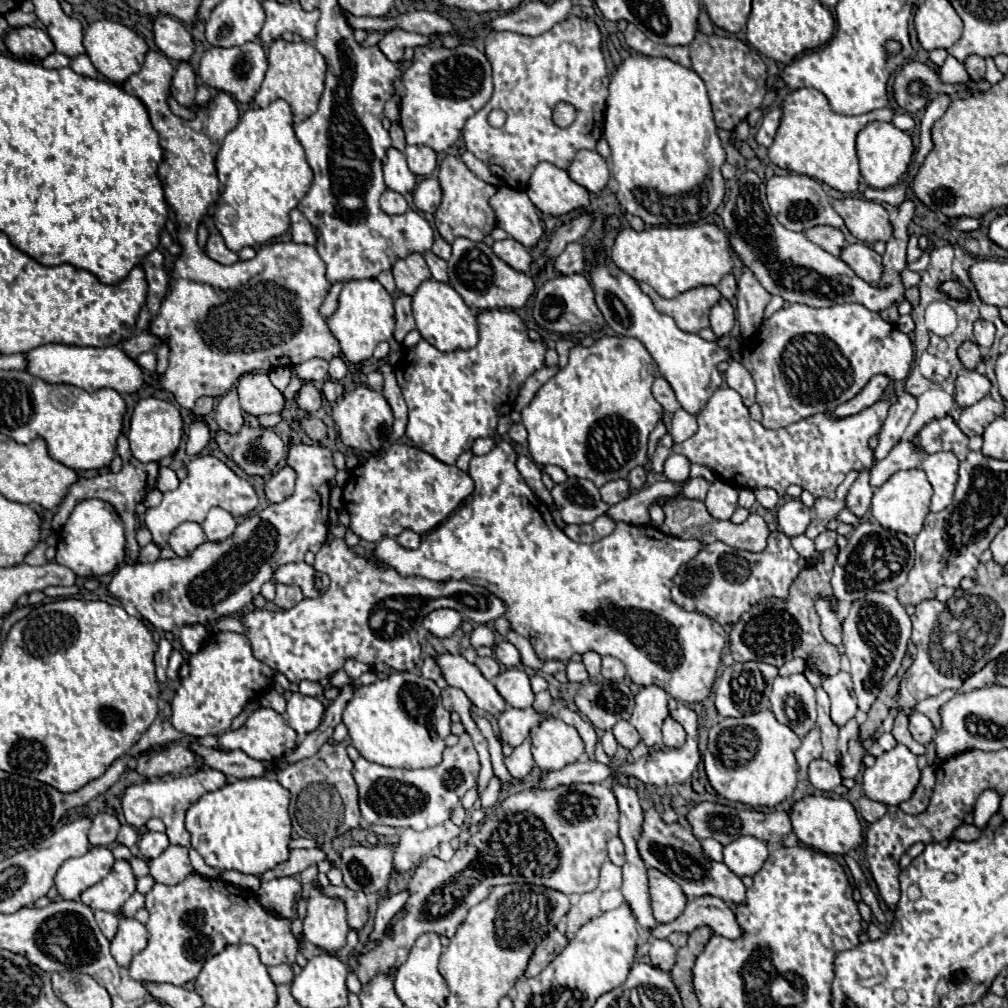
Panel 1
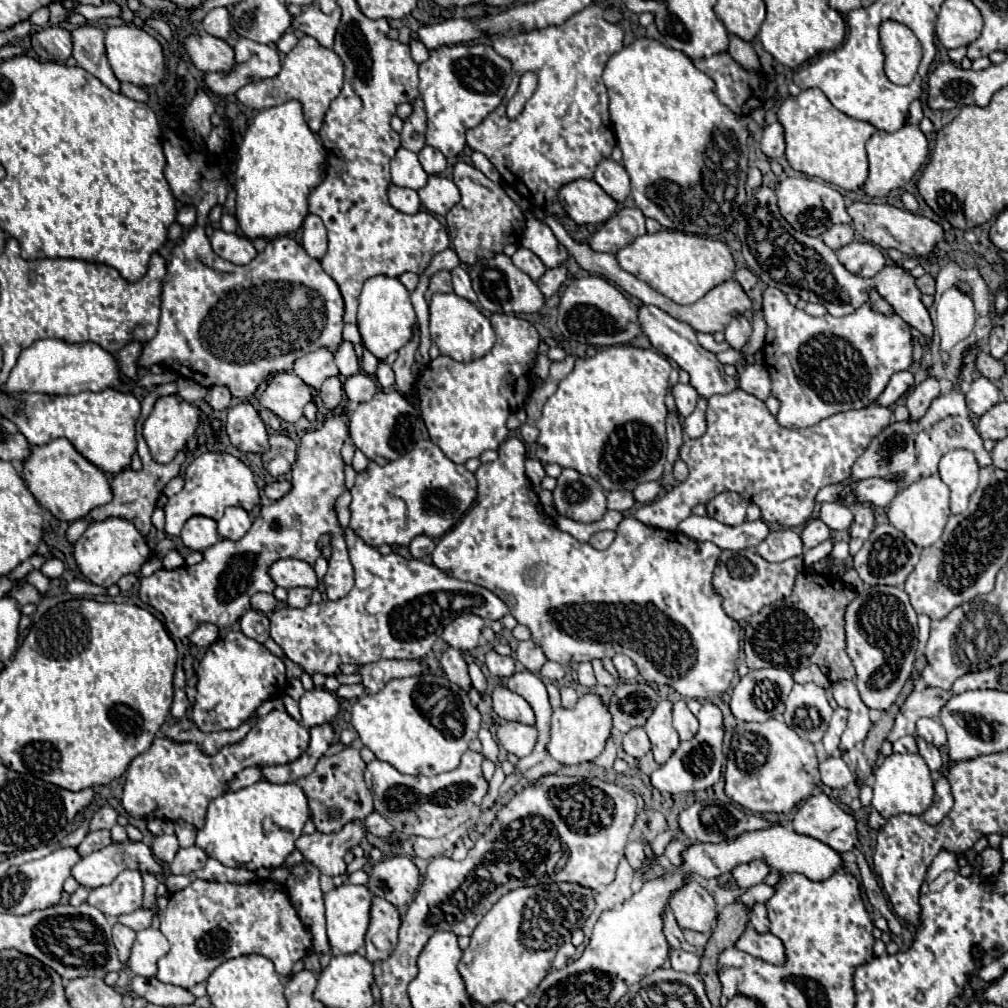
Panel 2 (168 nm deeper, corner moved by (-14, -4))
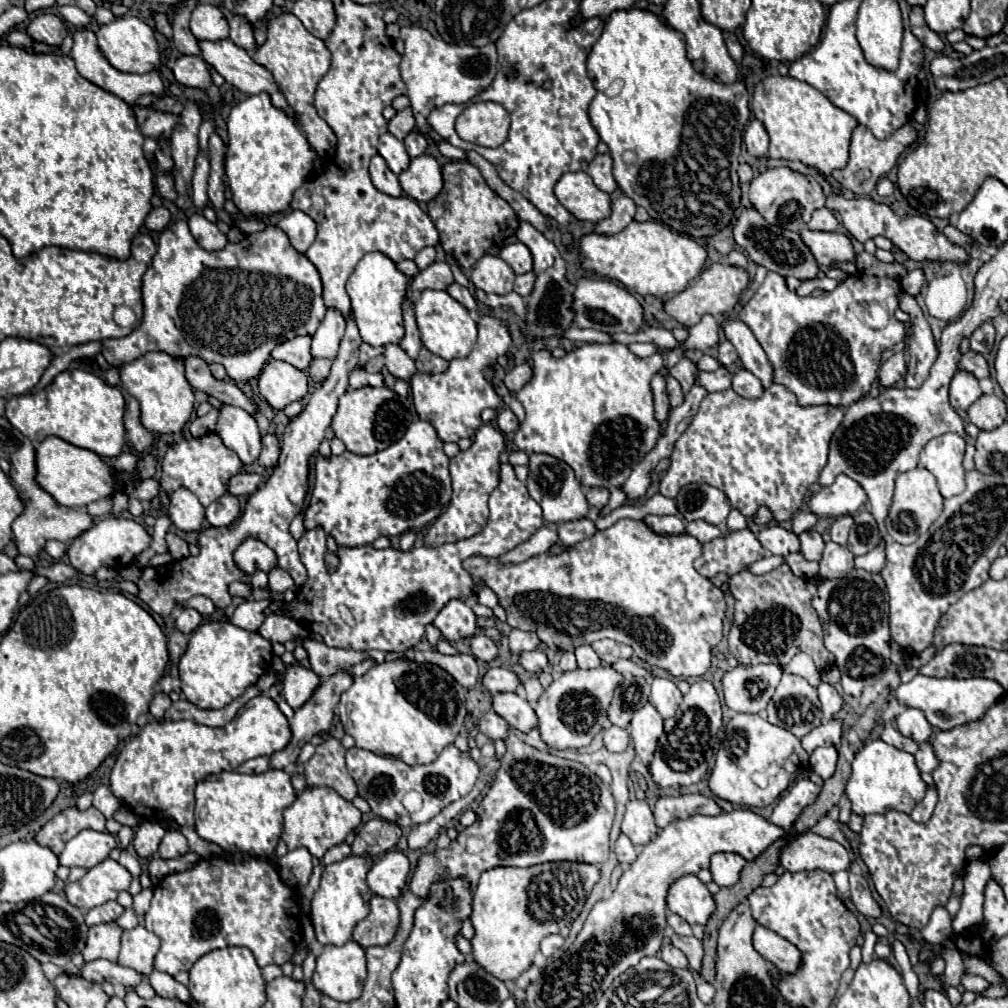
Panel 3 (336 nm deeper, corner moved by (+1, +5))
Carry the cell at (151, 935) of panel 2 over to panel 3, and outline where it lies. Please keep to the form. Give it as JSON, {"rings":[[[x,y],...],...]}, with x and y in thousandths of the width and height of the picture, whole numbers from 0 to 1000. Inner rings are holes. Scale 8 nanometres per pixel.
{"rings":[[[137,918],[121,926],[121,941],[117,947],[117,955],[133,961],[139,967],[149,967],[157,941],[159,932],[145,920]]]}

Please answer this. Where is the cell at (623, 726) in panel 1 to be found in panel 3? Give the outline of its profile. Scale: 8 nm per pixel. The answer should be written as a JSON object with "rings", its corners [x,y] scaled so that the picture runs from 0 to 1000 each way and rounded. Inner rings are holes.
{"rings":[[[607,719],[599,725],[599,741],[603,745],[619,745],[623,739],[625,739],[625,729],[621,723]]]}

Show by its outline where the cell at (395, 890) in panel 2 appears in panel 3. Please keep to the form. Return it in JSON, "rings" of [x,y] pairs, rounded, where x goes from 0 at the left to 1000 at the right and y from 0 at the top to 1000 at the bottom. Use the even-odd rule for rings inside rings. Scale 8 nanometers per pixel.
{"rings":[[[385,844],[383,848],[375,850],[365,866],[365,880],[371,888],[383,892],[395,892],[399,882],[403,880],[407,856],[405,850],[397,844]]]}

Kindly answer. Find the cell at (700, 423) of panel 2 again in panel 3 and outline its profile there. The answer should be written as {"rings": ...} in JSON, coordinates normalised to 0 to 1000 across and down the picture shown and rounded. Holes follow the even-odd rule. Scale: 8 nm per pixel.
{"rings":[[[677,354],[677,356],[665,366],[665,372],[675,378],[679,390],[683,390],[685,384],[688,382],[688,370],[690,370],[690,362],[688,362],[683,354]]]}

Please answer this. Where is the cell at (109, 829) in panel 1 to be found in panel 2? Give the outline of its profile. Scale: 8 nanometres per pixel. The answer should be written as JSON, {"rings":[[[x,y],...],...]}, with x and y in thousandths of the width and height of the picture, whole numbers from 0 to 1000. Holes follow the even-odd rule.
{"rings":[[[96,823],[96,825],[86,827],[84,833],[76,839],[76,843],[78,843],[80,849],[86,849],[86,847],[98,843],[98,841],[104,841],[104,839],[110,837],[110,835],[112,835],[112,833],[110,833],[110,825],[108,825],[108,823]]]}

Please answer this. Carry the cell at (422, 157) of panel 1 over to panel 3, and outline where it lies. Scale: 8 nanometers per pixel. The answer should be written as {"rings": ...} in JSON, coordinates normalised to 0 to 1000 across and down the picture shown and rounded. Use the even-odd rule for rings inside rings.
{"rings":[[[407,130],[403,134],[403,138],[401,138],[401,144],[403,144],[405,154],[411,158],[415,154],[421,154],[421,150],[423,150],[423,136],[417,134],[415,130]]]}

